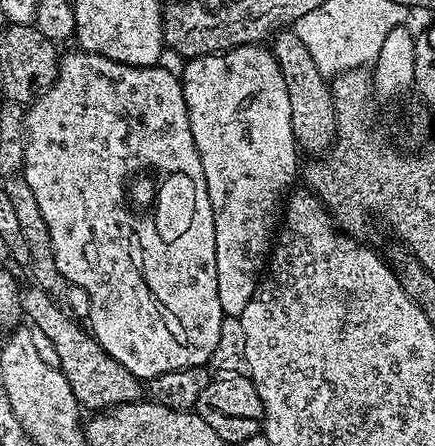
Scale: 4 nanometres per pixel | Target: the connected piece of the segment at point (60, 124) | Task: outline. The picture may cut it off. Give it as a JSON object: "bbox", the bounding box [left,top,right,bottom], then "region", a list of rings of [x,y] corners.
{"bbox":[21,49,224,381],"region":[[[82,49],[74,50],[69,52],[68,55],[66,52],[60,58],[59,72],[54,85],[34,100],[25,111],[27,144],[25,145],[21,178],[27,182],[29,189],[33,189],[33,197],[37,197],[37,206],[41,209],[41,217],[45,217],[45,225],[49,225],[49,237],[53,241],[53,253],[57,257],[57,269],[61,269],[61,273],[70,286],[80,287],[85,289],[85,293],[89,293],[89,301],[91,302],[89,330],[91,334],[103,346],[105,353],[109,353],[109,357],[113,357],[118,363],[125,365],[125,369],[129,369],[129,373],[133,373],[133,377],[137,377],[140,381],[150,381],[161,377],[161,373],[173,373],[173,369],[189,369],[190,367],[202,367],[210,364],[213,349],[217,349],[217,337],[221,337],[221,321],[224,313],[221,309],[221,297],[217,297],[217,253],[215,252],[215,230],[213,229],[213,205],[209,205],[209,189],[205,181],[205,173],[201,169],[201,157],[197,153],[197,145],[193,141],[193,129],[189,125],[189,113],[185,105],[181,79],[158,65],[154,67],[133,67],[113,61],[104,55],[89,53]]]}

